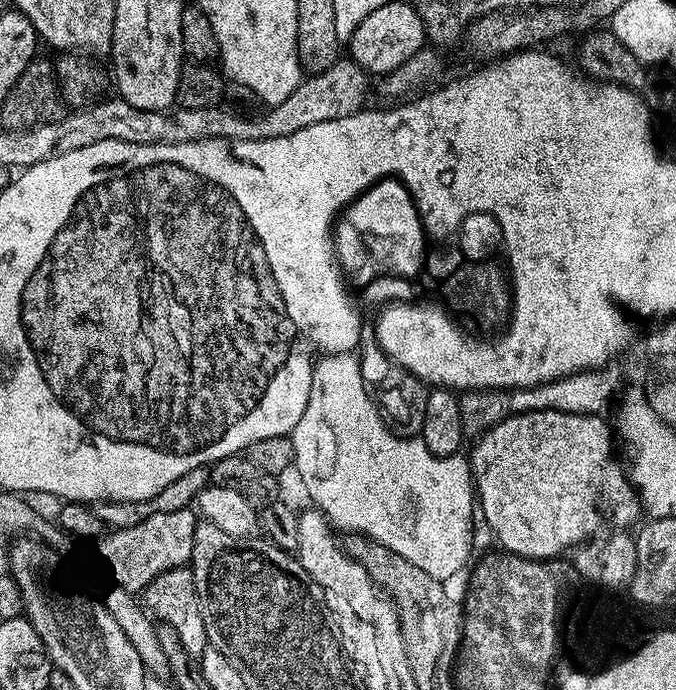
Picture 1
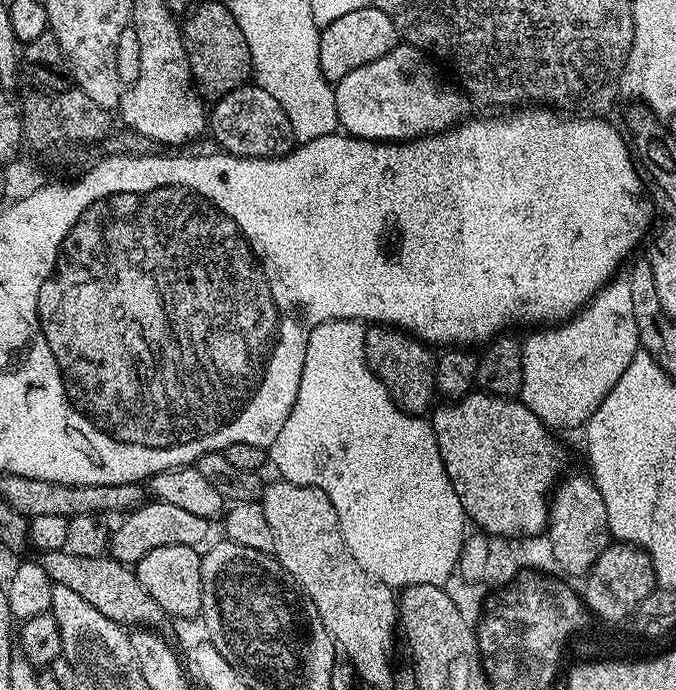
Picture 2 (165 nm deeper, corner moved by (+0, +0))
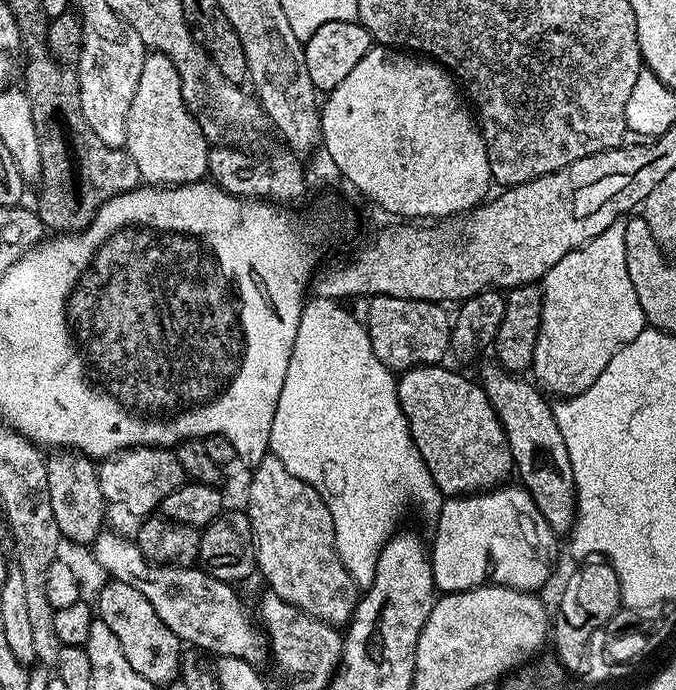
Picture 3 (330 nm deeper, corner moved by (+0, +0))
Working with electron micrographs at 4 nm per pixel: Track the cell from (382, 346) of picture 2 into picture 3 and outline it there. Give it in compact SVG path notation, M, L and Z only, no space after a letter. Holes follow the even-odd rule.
M374 296L367 301L368 320L366 327L370 346L378 358L388 368L397 373L406 371L407 368L419 368L422 364L440 364L444 355L449 355L452 343L452 320L443 303L434 300L411 300L397 296Z

